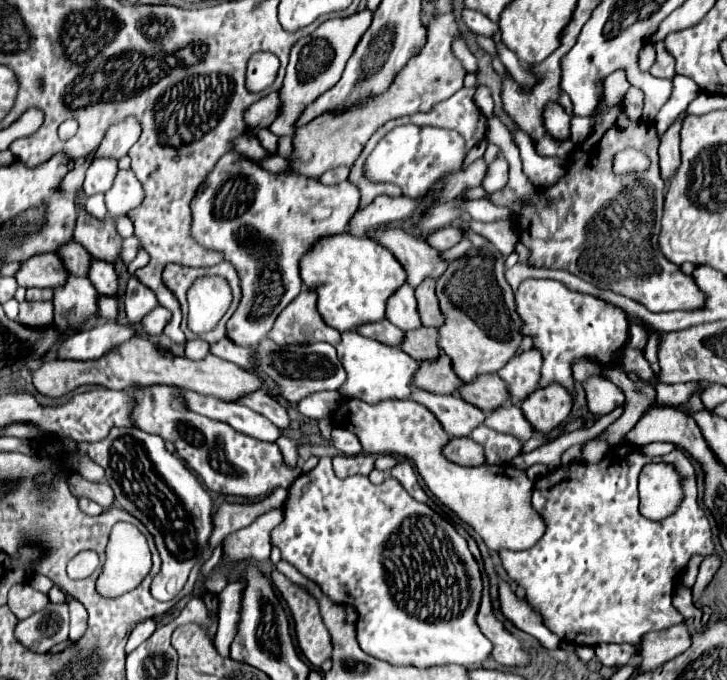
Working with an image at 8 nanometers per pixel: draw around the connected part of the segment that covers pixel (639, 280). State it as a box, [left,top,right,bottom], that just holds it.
[487,107,703,311]

